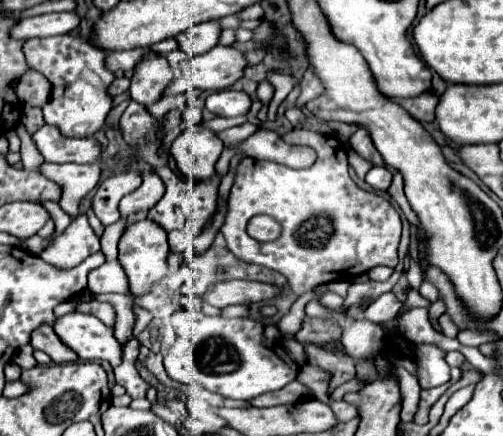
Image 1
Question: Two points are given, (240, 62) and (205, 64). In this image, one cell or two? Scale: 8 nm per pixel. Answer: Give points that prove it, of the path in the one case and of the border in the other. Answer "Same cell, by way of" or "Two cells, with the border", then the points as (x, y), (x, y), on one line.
Same cell, by way of (215, 62)

